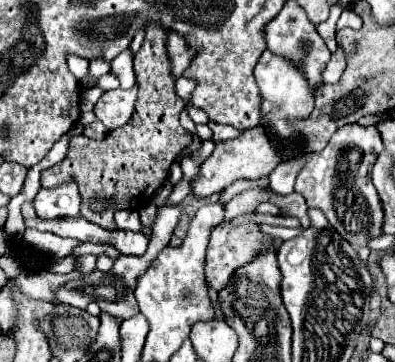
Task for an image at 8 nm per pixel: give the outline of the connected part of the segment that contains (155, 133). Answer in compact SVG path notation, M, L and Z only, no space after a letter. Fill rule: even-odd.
M149 25L145 31L145 43L133 59L133 69L137 77L137 103L131 121L121 129L113 129L105 139L93 141L85 135L75 135L67 157L41 171L41 187L53 189L67 181L75 181L81 195L81 215L97 223L103 229L117 229L113 221L113 211L117 209L141 209L149 205L157 189L167 181L167 173L175 157L191 143L191 133L185 131L179 123L179 113L185 107L185 101L179 99L173 91L175 77L171 75L171 65L165 51L167 31L159 25ZM105 193L113 195L113 207L101 213L89 209L91 195Z

